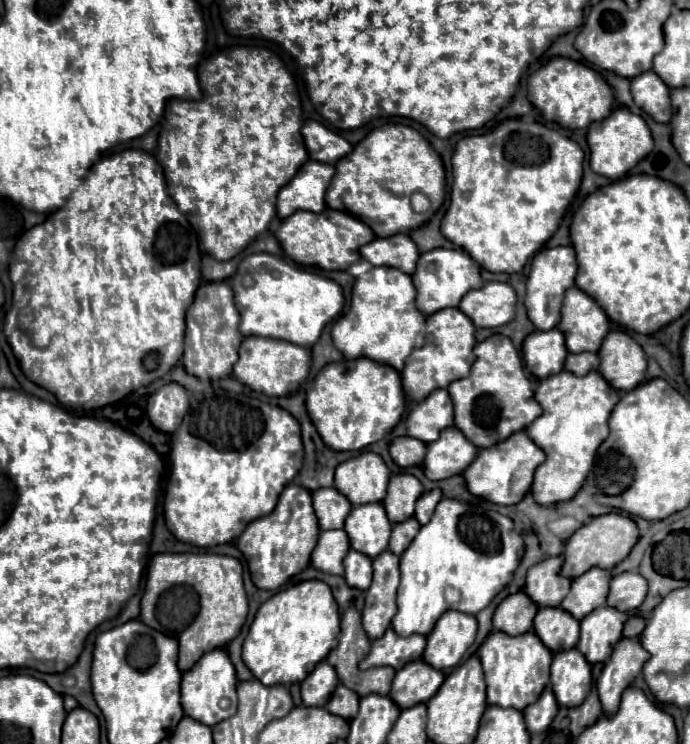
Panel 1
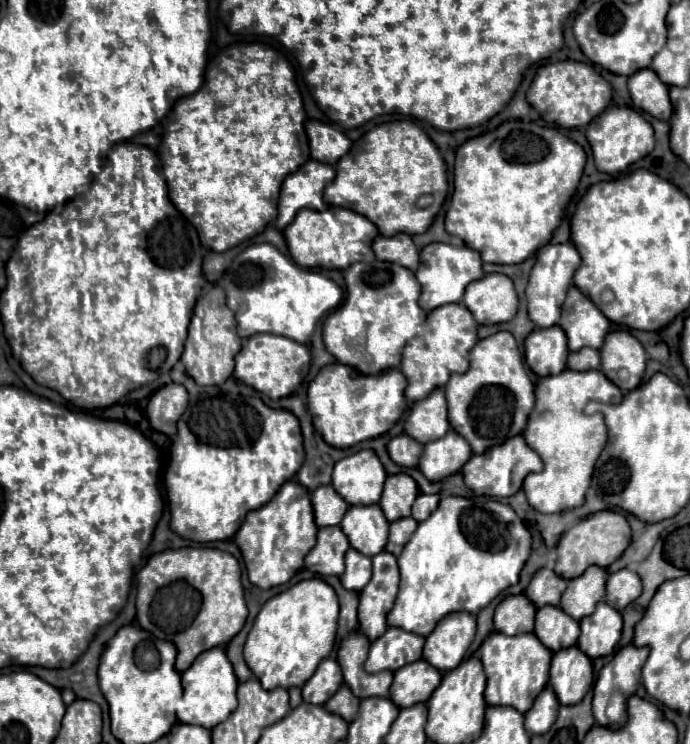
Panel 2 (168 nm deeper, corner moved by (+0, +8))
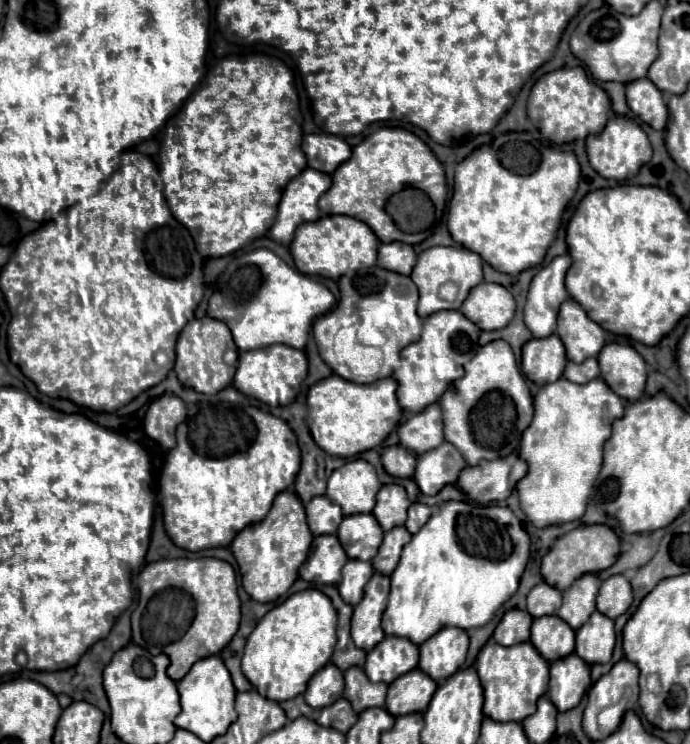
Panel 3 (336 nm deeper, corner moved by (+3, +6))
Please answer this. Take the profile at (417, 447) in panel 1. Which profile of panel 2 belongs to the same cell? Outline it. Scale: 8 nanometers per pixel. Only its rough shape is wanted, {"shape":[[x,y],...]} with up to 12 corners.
{"shape":[[404,433],[388,443],[400,467],[416,467],[424,447]]}

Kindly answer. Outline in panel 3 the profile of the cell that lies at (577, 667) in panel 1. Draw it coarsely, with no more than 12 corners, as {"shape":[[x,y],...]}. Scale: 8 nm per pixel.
{"shape":[[571,653],[551,663],[549,699],[559,711],[577,707],[589,665]]}

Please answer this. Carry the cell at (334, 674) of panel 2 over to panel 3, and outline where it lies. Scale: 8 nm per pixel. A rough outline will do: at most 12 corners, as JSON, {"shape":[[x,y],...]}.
{"shape":[[327,663],[309,679],[303,697],[323,709],[343,693],[343,671]]}

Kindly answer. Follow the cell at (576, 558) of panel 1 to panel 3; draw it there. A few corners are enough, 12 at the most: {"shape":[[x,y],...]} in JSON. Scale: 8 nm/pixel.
{"shape":[[581,525],[555,541],[541,575],[563,591],[611,567],[613,527]]}

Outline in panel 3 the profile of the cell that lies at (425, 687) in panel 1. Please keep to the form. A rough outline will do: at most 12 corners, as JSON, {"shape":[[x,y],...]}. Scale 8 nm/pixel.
{"shape":[[421,669],[389,685],[385,709],[423,713],[437,683]]}

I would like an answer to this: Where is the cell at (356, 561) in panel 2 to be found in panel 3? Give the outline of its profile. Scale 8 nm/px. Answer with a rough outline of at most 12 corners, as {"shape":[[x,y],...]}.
{"shape":[[349,559],[343,567],[339,593],[357,605],[373,575],[369,561]]}

